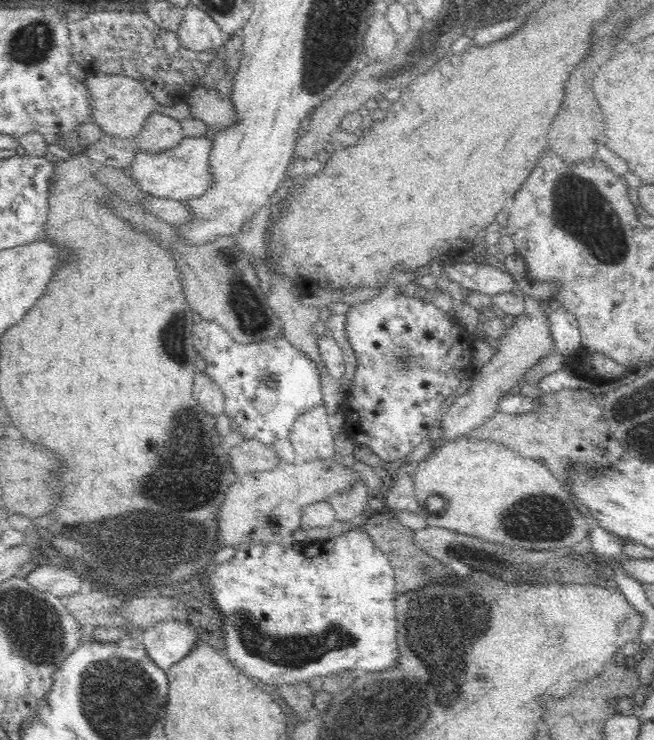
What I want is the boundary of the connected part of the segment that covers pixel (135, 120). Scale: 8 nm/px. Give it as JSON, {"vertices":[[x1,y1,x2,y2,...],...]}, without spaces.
{"vertices":[[94,74,86,76,84,84,88,87,88,92,92,97,90,103,92,103,94,122,100,126,103,133,109,136,132,140,144,129,146,118,156,112,172,116,180,122,192,116,190,105,187,102,170,106,158,104,152,97,152,93,145,87,145,84,132,77,120,74]]}

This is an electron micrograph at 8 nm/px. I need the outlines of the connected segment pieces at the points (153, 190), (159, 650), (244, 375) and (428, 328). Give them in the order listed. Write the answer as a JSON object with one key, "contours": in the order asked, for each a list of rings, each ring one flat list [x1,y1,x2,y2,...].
{"contours":[[[211,135,185,137,178,146,158,152,158,154,150,154,138,149,132,164,122,171,136,188,140,188,146,194,179,201,196,198,200,194,206,194,206,190,212,188,212,173,210,173,212,142,214,139]],[[160,621,143,629,143,645,148,656,163,671,181,661,198,643,198,632,187,621]],[[202,319,194,324,193,343,195,352,202,355,206,361,205,373,214,381,224,393,225,407,223,414,231,420,231,430,235,430,245,440,259,440,264,446,273,448,280,459,280,464,294,462,293,444,289,439,293,422,314,406,324,405,320,375,322,372,316,362,313,362,301,350,296,349,285,336,276,340,252,342,249,344,236,343,219,322]],[[400,279,390,281,384,287,381,287,381,291,372,300,365,299,360,303,352,303,346,306,346,340,350,343,352,350,356,355,356,361,358,366,354,372,354,381,352,388,347,392,345,401,341,404,340,409,344,414,346,428,344,433,348,436,348,440,353,441,355,444,361,446,368,446,370,450,377,454,382,461,386,463,396,462,396,460,410,454,414,450,414,446,420,446,428,434,432,432,434,428,433,424,436,424,436,420,443,414,443,411,449,401,452,399,452,394,457,391,462,391,473,378,478,370,472,364,472,353,474,352,474,340,473,333,464,329,458,322,458,319,452,319,441,308,438,308,432,302,424,302,422,299,416,296,408,296,400,290]]]}

